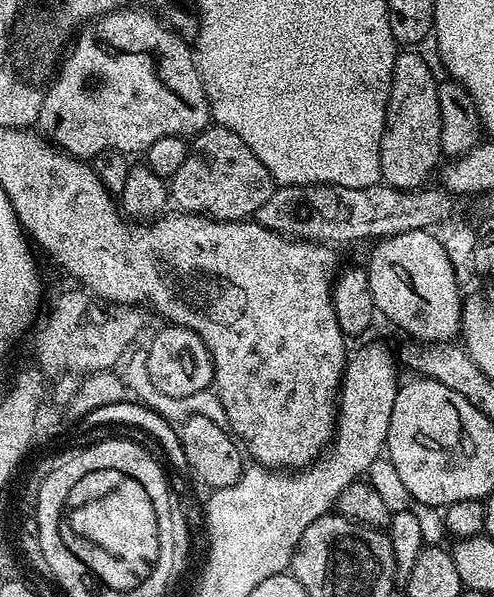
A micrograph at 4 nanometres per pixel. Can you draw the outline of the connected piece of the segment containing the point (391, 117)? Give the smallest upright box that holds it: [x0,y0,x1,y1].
[380,48,442,192]

